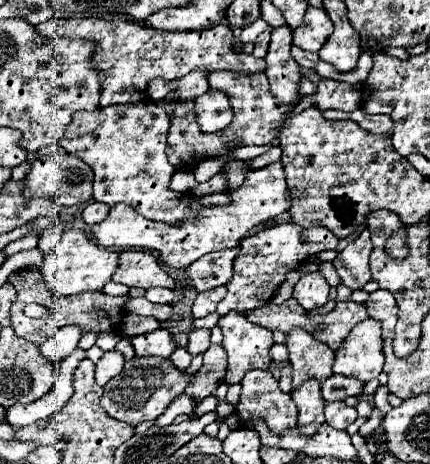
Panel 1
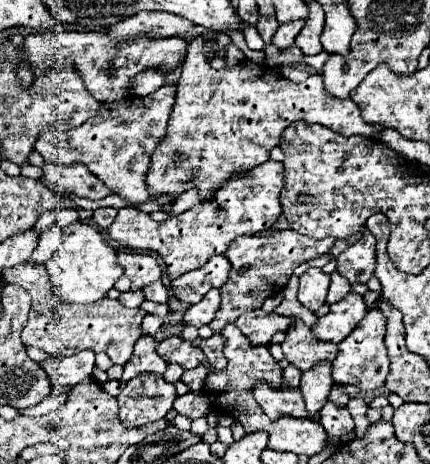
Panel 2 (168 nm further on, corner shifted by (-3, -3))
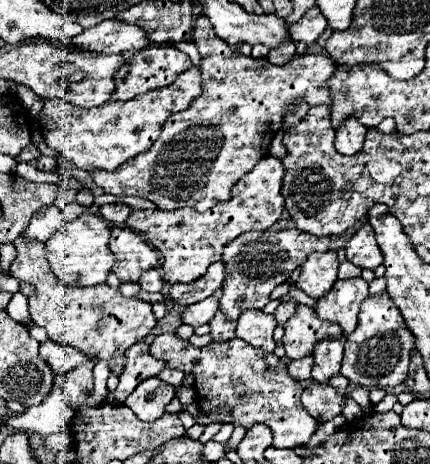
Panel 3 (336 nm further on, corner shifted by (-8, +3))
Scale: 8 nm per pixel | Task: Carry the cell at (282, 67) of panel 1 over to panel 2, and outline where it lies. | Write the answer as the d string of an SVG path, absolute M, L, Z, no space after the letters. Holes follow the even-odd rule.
M295 20L295 22L289 22L289 24L281 24L275 32L275 36L271 38L271 42L277 46L277 48L287 48L295 42L295 36L299 34L299 30L303 28L305 20Z

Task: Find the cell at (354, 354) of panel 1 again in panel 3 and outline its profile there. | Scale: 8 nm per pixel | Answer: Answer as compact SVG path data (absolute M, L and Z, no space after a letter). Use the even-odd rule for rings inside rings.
M386 292L368 296L362 302L356 330L346 338L342 376L346 376L352 384L358 384L364 388L398 386L404 382L404 376L408 372L412 348L414 348L412 332L404 328L404 318L400 316L392 298Z

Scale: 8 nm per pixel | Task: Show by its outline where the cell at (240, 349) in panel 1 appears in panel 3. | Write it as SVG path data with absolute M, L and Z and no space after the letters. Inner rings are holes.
M160 334L150 344L150 354L162 358L168 368L194 374L194 390L202 410L202 418L198 420L200 424L232 422L234 426L244 428L266 424L272 428L272 446L276 448L302 446L318 428L318 422L300 404L302 386L288 376L286 362L272 352L254 348L240 338L222 344L210 342L204 348L196 348L176 334Z

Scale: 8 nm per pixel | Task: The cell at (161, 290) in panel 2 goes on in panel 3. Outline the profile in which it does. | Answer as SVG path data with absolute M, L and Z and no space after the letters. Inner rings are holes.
M148 270L148 272L144 272L144 276L140 276L140 286L146 292L162 292L164 280L158 270Z

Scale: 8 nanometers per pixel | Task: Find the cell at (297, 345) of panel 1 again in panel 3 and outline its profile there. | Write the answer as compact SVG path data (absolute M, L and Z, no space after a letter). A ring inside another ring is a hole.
M298 304L296 314L284 324L282 344L286 348L288 358L304 358L310 356L316 344L324 338L342 336L342 328L332 322L324 322L316 316L316 312L304 304Z

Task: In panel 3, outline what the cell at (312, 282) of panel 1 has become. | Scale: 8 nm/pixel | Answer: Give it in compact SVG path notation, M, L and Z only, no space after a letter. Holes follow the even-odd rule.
M330 250L308 256L308 260L302 264L296 288L318 300L334 286L336 280L338 280L338 258L336 252Z

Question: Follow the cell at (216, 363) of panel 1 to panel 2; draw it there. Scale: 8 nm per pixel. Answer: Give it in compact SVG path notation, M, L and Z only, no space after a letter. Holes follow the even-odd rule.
M213 334L211 338L201 340L201 344L199 344L199 348L205 352L205 356L209 358L209 362L215 370L221 370L227 364L227 360L223 356L223 346L225 346L225 342L223 342L221 334Z

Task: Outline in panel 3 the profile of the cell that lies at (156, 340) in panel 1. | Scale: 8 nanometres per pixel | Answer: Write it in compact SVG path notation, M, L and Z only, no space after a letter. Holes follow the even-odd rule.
M136 342L132 348L128 348L128 362L124 366L124 372L120 374L120 384L108 400L124 402L128 394L132 394L136 384L140 384L140 380L146 380L148 376L158 376L164 370L164 360L154 358L148 348L150 346L146 342Z

